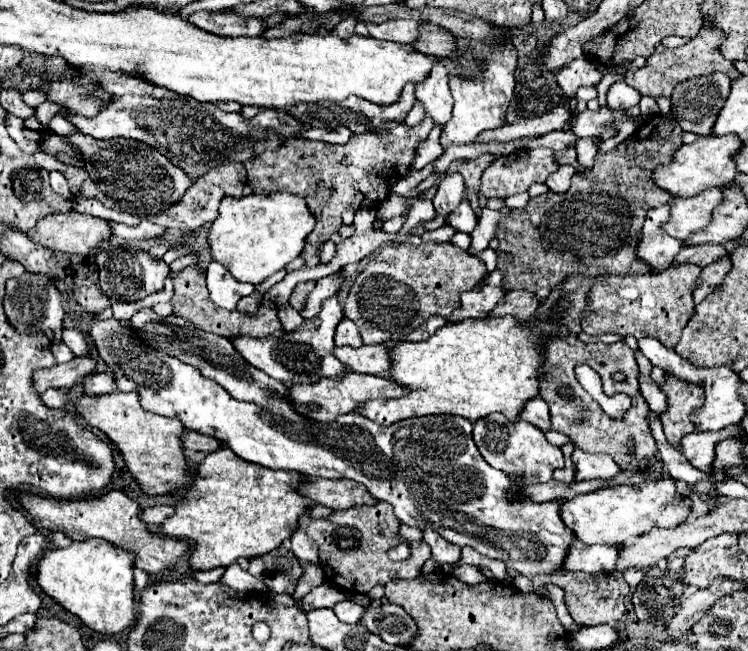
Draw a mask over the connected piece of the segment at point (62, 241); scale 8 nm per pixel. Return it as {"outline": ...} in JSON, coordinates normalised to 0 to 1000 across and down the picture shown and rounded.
{"outline":[[[88,326],[88,329],[70,329],[70,332],[59,332],[51,338],[48,350],[45,350],[45,363],[40,359],[40,369],[48,369],[48,375],[59,378],[59,381],[70,381],[70,384],[80,384],[88,390],[120,390],[123,384],[128,384],[131,378],[136,378],[136,372],[142,372],[147,366],[147,350],[142,344],[142,338],[126,335],[126,332],[112,332],[107,326]]]}

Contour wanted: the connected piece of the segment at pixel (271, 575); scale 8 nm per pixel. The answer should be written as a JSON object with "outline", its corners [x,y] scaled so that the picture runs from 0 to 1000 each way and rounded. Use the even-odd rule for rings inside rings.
{"outline":[[[374,836],[374,842],[337,857],[332,879],[340,888],[356,894],[364,909],[390,912],[398,888],[404,885],[404,866],[396,860],[385,836]]]}

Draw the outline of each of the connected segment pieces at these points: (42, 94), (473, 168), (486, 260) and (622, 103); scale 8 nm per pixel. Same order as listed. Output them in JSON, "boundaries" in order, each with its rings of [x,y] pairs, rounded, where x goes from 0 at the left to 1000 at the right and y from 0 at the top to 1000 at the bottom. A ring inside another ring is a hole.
{"boundaries":[[[[35,138],[32,144],[29,144],[29,151],[32,151],[32,157],[37,160],[37,163],[43,163],[43,166],[48,166],[48,163],[53,163],[59,154],[61,154],[61,138]]],[[[647,237],[647,240],[639,240],[639,243],[623,243],[623,246],[607,246],[602,255],[599,255],[599,267],[618,267],[620,273],[620,283],[623,283],[623,295],[620,295],[620,307],[628,310],[636,335],[642,335],[642,320],[639,320],[639,292],[643,281],[644,264],[647,258],[658,249],[658,240],[655,237]]],[[[660,366],[655,370],[654,378],[650,384],[635,392],[650,407],[651,419],[660,416],[663,412],[663,381],[666,381],[666,375],[666,369]]],[[[829,123],[816,132],[816,138],[810,141],[810,154],[816,166],[842,166],[856,157],[856,144],[842,135],[834,123]]]]}

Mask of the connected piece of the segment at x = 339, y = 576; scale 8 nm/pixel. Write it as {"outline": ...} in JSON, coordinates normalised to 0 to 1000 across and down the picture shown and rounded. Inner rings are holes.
{"outline":[[[503,771],[497,777],[476,777],[468,783],[449,783],[447,790],[441,790],[439,796],[428,796],[428,799],[417,799],[409,811],[409,820],[414,826],[422,829],[425,836],[425,848],[428,848],[428,863],[433,869],[436,879],[436,891],[439,897],[449,897],[449,903],[460,903],[463,909],[481,909],[481,912],[492,912],[503,897],[516,897],[521,891],[529,888],[556,888],[561,882],[564,866],[575,857],[575,842],[567,829],[561,833],[545,833],[535,823],[535,799],[529,799],[529,790],[524,786],[524,777],[519,771]],[[532,836],[545,836],[548,839],[548,857],[537,860],[537,863],[527,863],[519,857],[519,845],[532,839]]]}

